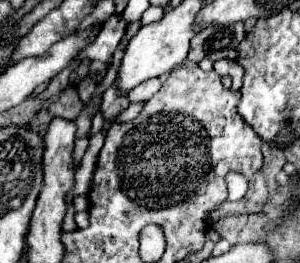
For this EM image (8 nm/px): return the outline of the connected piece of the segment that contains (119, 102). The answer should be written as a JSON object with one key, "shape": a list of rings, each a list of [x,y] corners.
{"shape":[[[111,85],[105,93],[103,93],[103,103],[101,103],[101,113],[103,119],[107,123],[111,123],[113,119],[117,119],[125,109],[129,107],[129,99],[121,97],[121,93],[117,93],[117,87]]]}

